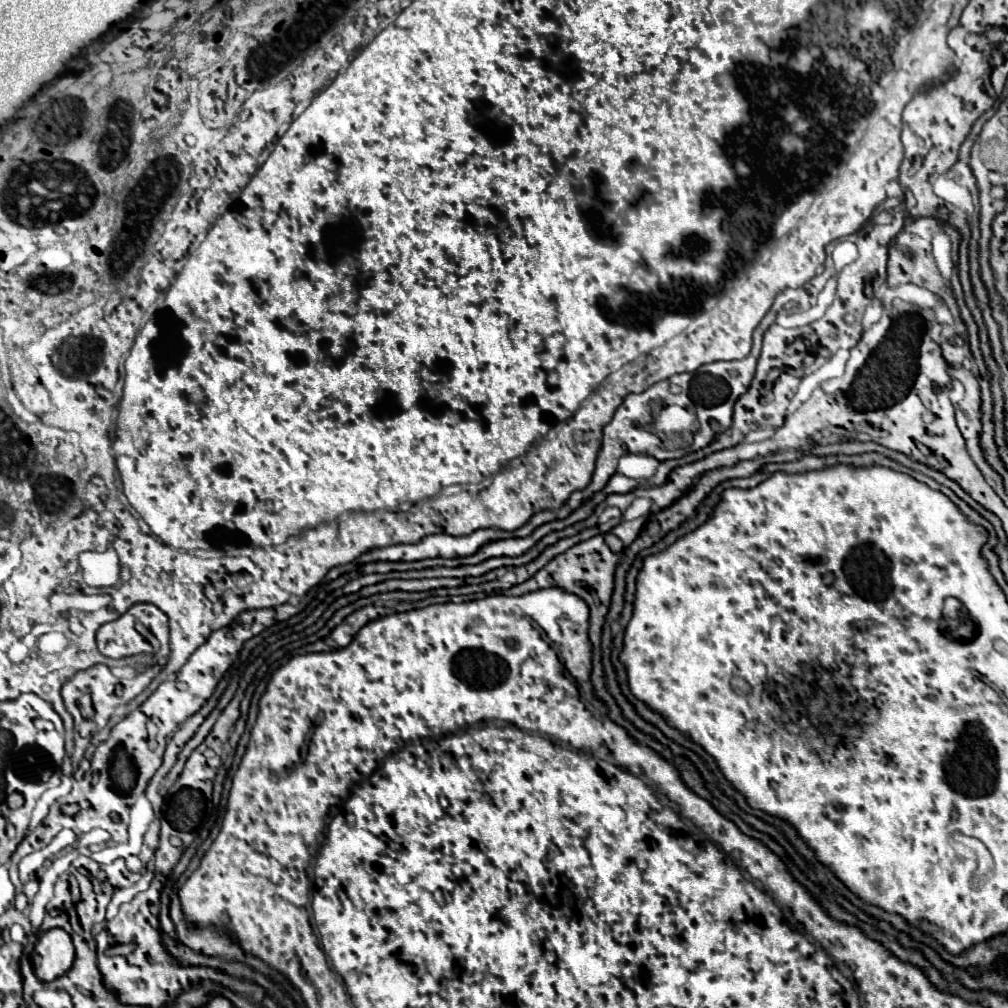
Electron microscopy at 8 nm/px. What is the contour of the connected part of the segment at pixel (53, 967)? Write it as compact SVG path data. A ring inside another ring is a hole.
M53 928L41 934L35 950L31 952L33 972L41 982L51 982L63 976L75 960L75 948L71 936L61 930Z

